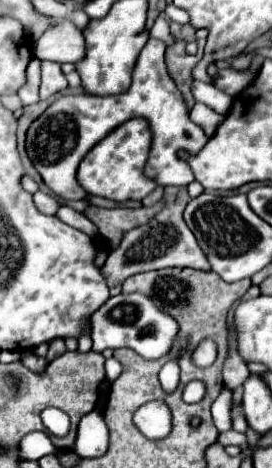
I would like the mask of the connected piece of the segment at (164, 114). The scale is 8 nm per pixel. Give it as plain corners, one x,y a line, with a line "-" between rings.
149,38
137,58
137,64
131,74
133,80
127,92
109,96
63,94
29,126
25,148
29,160
33,162
35,170
41,174
49,190
53,190
65,200
83,200
85,190
75,180
79,162
99,140
105,138
105,134
135,116
147,118
151,122
153,132
153,148
145,166
145,176
153,178
161,186
187,186
193,180
193,172
189,164
179,158
179,150
197,154
205,146
207,138
201,126
191,122
183,96
179,94
175,82
167,76
163,54
165,42

